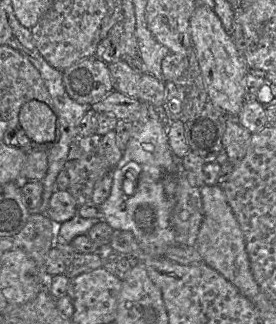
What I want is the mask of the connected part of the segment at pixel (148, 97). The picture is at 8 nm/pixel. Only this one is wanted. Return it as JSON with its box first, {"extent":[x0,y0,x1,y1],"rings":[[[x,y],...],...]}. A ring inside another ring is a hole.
{"extent":[108,61,166,108],"rings":[[[126,61],[108,64],[113,91],[162,108],[165,102],[166,85],[147,71],[134,70]]]}

